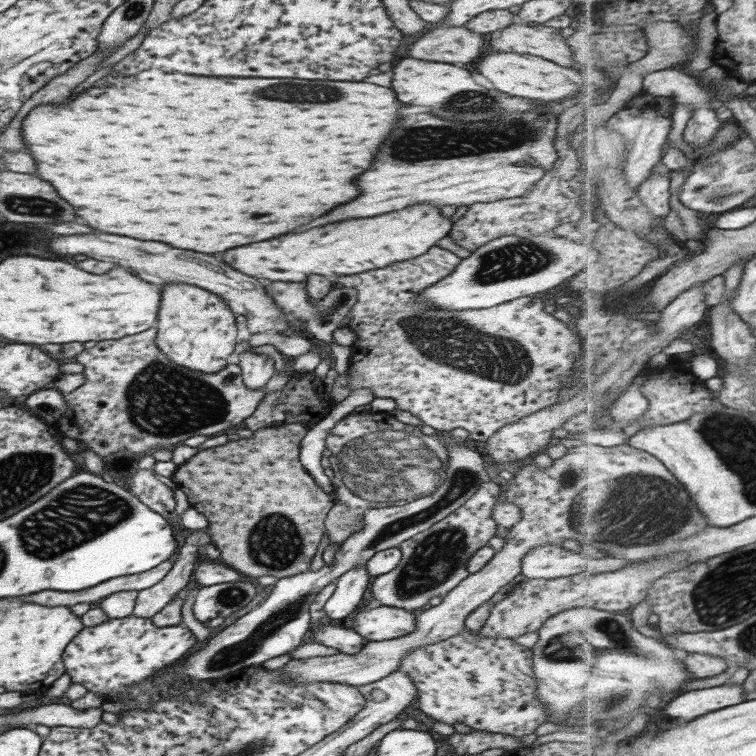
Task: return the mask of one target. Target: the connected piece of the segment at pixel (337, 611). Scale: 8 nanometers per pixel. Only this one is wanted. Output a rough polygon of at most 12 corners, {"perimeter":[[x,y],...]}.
{"perimeter":[[364,564],[334,582],[322,609],[328,620],[355,611],[369,575]]}

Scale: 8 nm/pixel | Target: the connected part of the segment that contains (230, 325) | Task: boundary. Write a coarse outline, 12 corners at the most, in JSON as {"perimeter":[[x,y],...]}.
{"perimeter":[[167,284],[155,346],[211,374],[235,350],[235,315],[215,294]]}

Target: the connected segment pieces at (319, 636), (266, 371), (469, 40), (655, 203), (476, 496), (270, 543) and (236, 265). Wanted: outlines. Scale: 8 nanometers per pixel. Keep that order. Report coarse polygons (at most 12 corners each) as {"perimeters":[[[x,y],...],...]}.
{"perimeters":[[[315,624],[306,640],[355,654],[365,644],[353,629]],[[246,346],[238,359],[242,383],[259,390],[273,376],[273,361]],[[464,26],[419,36],[405,56],[467,64],[487,40]],[[663,164],[639,186],[649,210],[664,218],[671,212],[671,180]],[[483,482],[459,508],[399,544],[376,576],[383,606],[427,608],[468,575],[497,527],[500,489]],[[307,428],[201,449],[171,479],[220,563],[309,570],[333,506]],[[439,208],[353,218],[231,248],[247,276],[305,282],[423,254]]]}

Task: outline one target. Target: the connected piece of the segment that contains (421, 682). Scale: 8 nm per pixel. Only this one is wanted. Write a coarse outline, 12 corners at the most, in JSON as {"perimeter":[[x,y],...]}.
{"perimeter":[[464,628],[410,650],[429,722],[545,722],[530,648]]}

